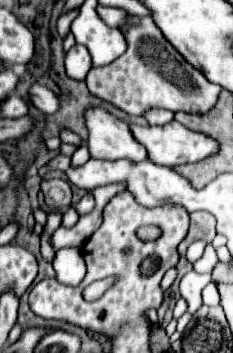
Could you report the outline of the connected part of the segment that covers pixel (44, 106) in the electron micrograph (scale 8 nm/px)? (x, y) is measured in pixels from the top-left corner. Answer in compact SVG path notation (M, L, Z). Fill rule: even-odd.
M38 83L30 87L30 103L40 113L54 113L54 109L58 109L58 97L54 97L50 89L44 89L44 85L38 85Z

